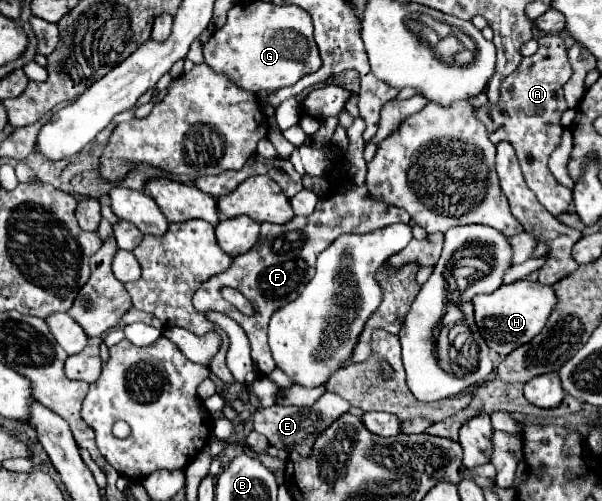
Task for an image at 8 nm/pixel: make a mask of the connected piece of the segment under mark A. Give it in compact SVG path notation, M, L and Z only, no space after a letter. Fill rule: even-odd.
M546 34L538 40L536 54L532 54L530 58L522 58L518 68L502 80L498 102L486 102L484 106L474 108L474 116L486 126L488 136L494 144L512 144L528 188L536 194L538 202L554 216L566 212L568 204L572 202L572 192L560 186L546 166L548 156L554 152L562 136L560 116L568 108L566 102L562 102L562 86L570 76L572 68L568 62L564 40L558 34Z

